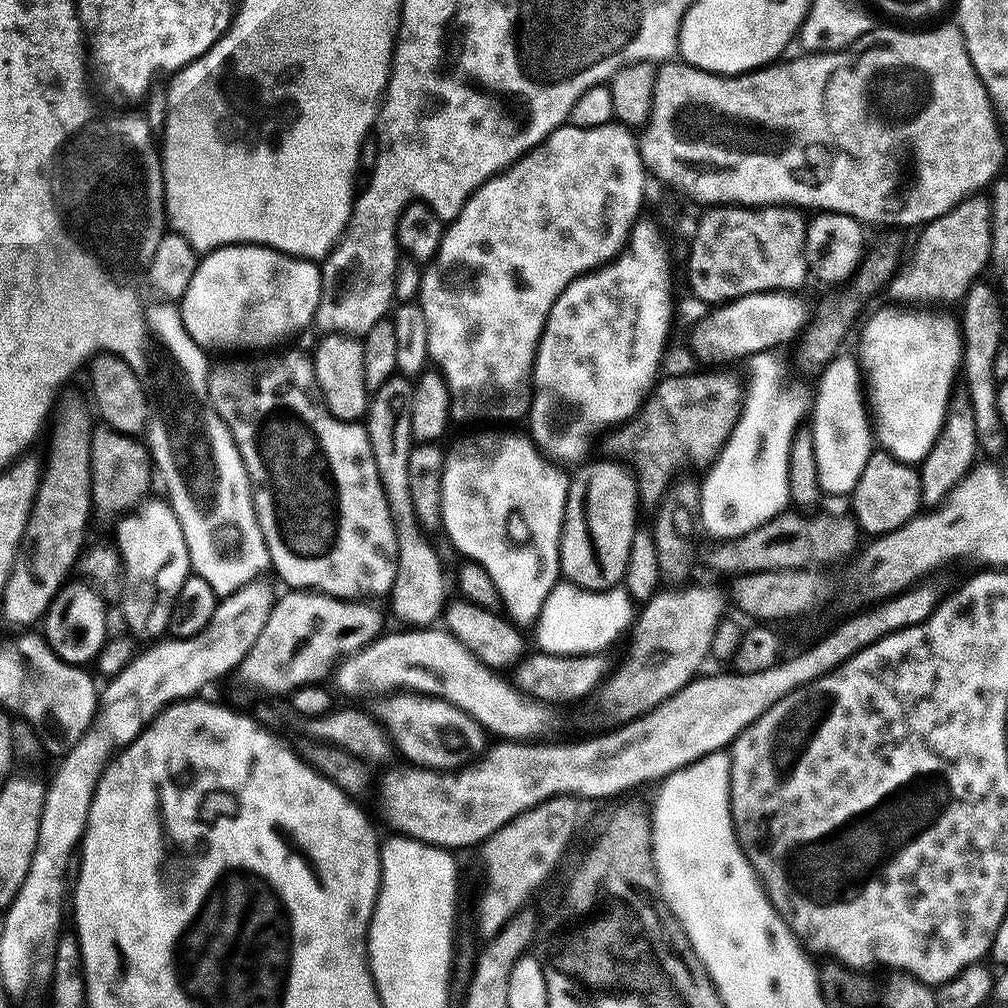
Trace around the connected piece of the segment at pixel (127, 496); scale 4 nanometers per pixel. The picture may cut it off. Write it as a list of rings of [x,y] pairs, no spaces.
[[[107,426],[93,427],[90,470],[92,507],[97,517],[115,517],[117,514],[131,512],[133,508],[144,503],[149,495],[148,487],[152,484],[152,476],[154,480],[154,465],[147,447],[137,437],[119,433],[118,430]]]

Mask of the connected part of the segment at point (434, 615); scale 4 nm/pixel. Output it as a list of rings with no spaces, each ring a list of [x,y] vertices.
[[[394,375],[371,397],[366,413],[366,427],[370,438],[370,450],[374,450],[374,466],[378,466],[378,478],[386,494],[390,518],[394,522],[394,534],[398,542],[398,558],[394,586],[390,593],[392,612],[408,628],[427,628],[441,619],[446,607],[444,600],[444,564],[436,553],[436,548],[427,540],[425,529],[420,527],[414,514],[414,498],[410,498],[410,454],[414,447],[412,439],[412,386],[407,376]]]

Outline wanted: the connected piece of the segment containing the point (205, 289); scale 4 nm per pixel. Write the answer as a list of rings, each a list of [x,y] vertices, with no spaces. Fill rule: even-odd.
[[[228,244],[199,257],[194,278],[178,302],[180,317],[198,347],[220,354],[260,354],[296,336],[316,319],[320,301],[321,265],[300,256],[287,256],[264,244]]]

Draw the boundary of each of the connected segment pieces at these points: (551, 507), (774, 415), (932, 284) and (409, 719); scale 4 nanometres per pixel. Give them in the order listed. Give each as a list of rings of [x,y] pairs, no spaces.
[[[490,432],[488,434],[472,434],[460,439],[452,448],[448,448],[444,457],[444,466],[442,474],[442,482],[440,483],[440,522],[442,525],[442,532],[448,535],[448,540],[461,552],[461,557],[465,559],[474,560],[478,562],[488,574],[490,578],[494,578],[494,586],[498,586],[498,594],[500,595],[500,603],[502,605],[503,611],[506,613],[507,619],[511,620],[513,624],[517,626],[528,626],[535,625],[536,619],[539,618],[542,606],[546,602],[546,598],[550,594],[550,590],[559,583],[560,580],[560,542],[561,542],[561,528],[562,522],[565,520],[565,506],[566,506],[566,494],[568,493],[568,481],[570,479],[569,473],[565,471],[561,465],[551,461],[543,452],[537,448],[536,444],[527,435],[519,436],[516,432]]]
[[[771,351],[747,357],[748,380],[746,376],[744,407],[740,410],[734,430],[728,435],[724,449],[717,454],[712,467],[703,473],[700,485],[702,528],[705,533],[709,532],[709,537],[729,540],[746,534],[765,524],[768,519],[774,518],[777,511],[789,503],[787,466],[791,442],[805,423],[814,396],[802,381],[788,377],[787,366],[776,355],[775,351]]]
[[[984,194],[968,196],[946,214],[934,218],[919,229],[912,261],[901,267],[888,281],[889,301],[900,306],[940,304],[943,300],[963,301],[964,293],[981,279],[984,267],[989,267],[991,252],[991,206]]]
[[[405,691],[384,694],[377,700],[380,701],[376,704],[374,715],[380,721],[381,726],[388,731],[389,736],[392,737],[392,743],[395,749],[408,759],[405,761],[409,765],[418,768],[455,770],[465,767],[473,757],[485,751],[485,728],[473,716],[466,714],[460,708],[454,707],[450,702],[439,700],[437,696],[421,696],[419,692]]]

